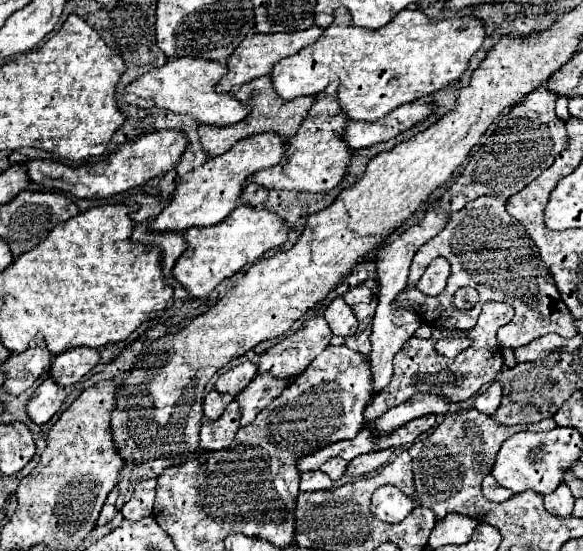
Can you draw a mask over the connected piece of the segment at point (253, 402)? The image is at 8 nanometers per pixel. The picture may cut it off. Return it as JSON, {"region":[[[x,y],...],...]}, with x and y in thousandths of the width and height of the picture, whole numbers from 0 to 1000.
{"region":[[[443,677],[432,695],[405,721],[405,728],[415,739],[415,764],[412,771],[425,771],[439,760],[439,750],[446,750],[453,739],[463,735],[467,724],[473,724],[484,706],[491,706],[497,695],[504,695],[508,684],[497,684],[497,691],[477,691],[463,684],[463,677]]]}

